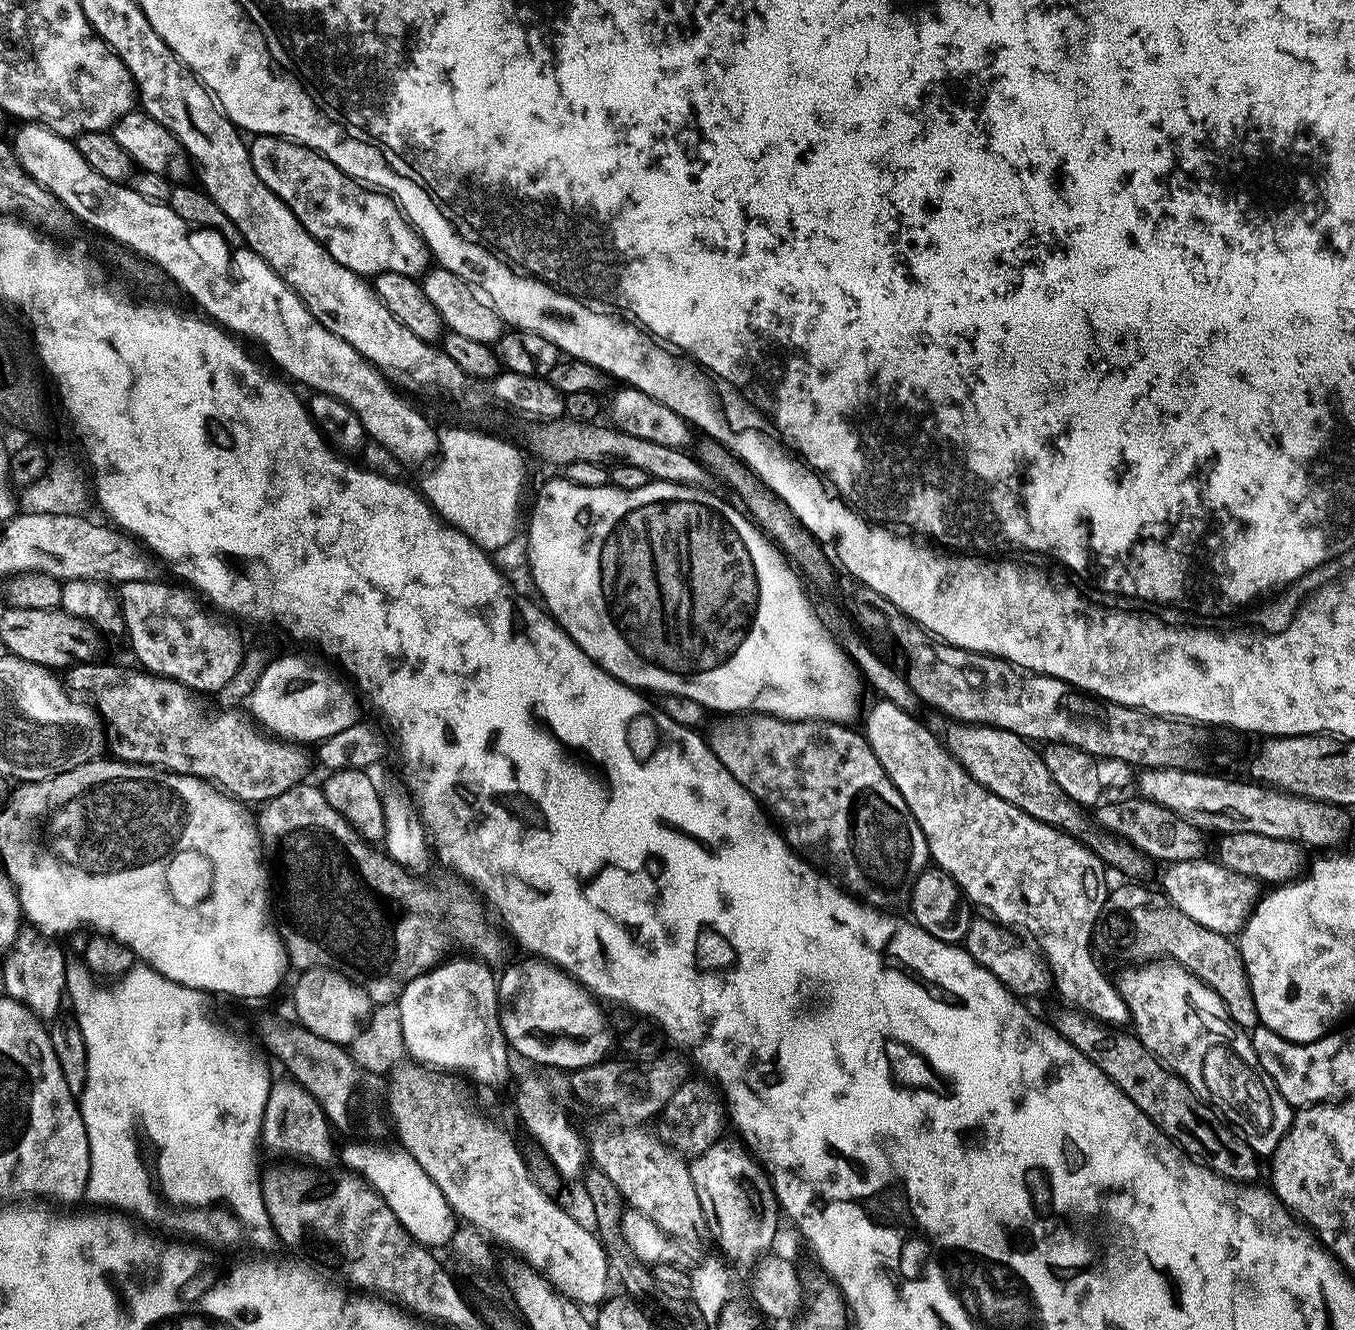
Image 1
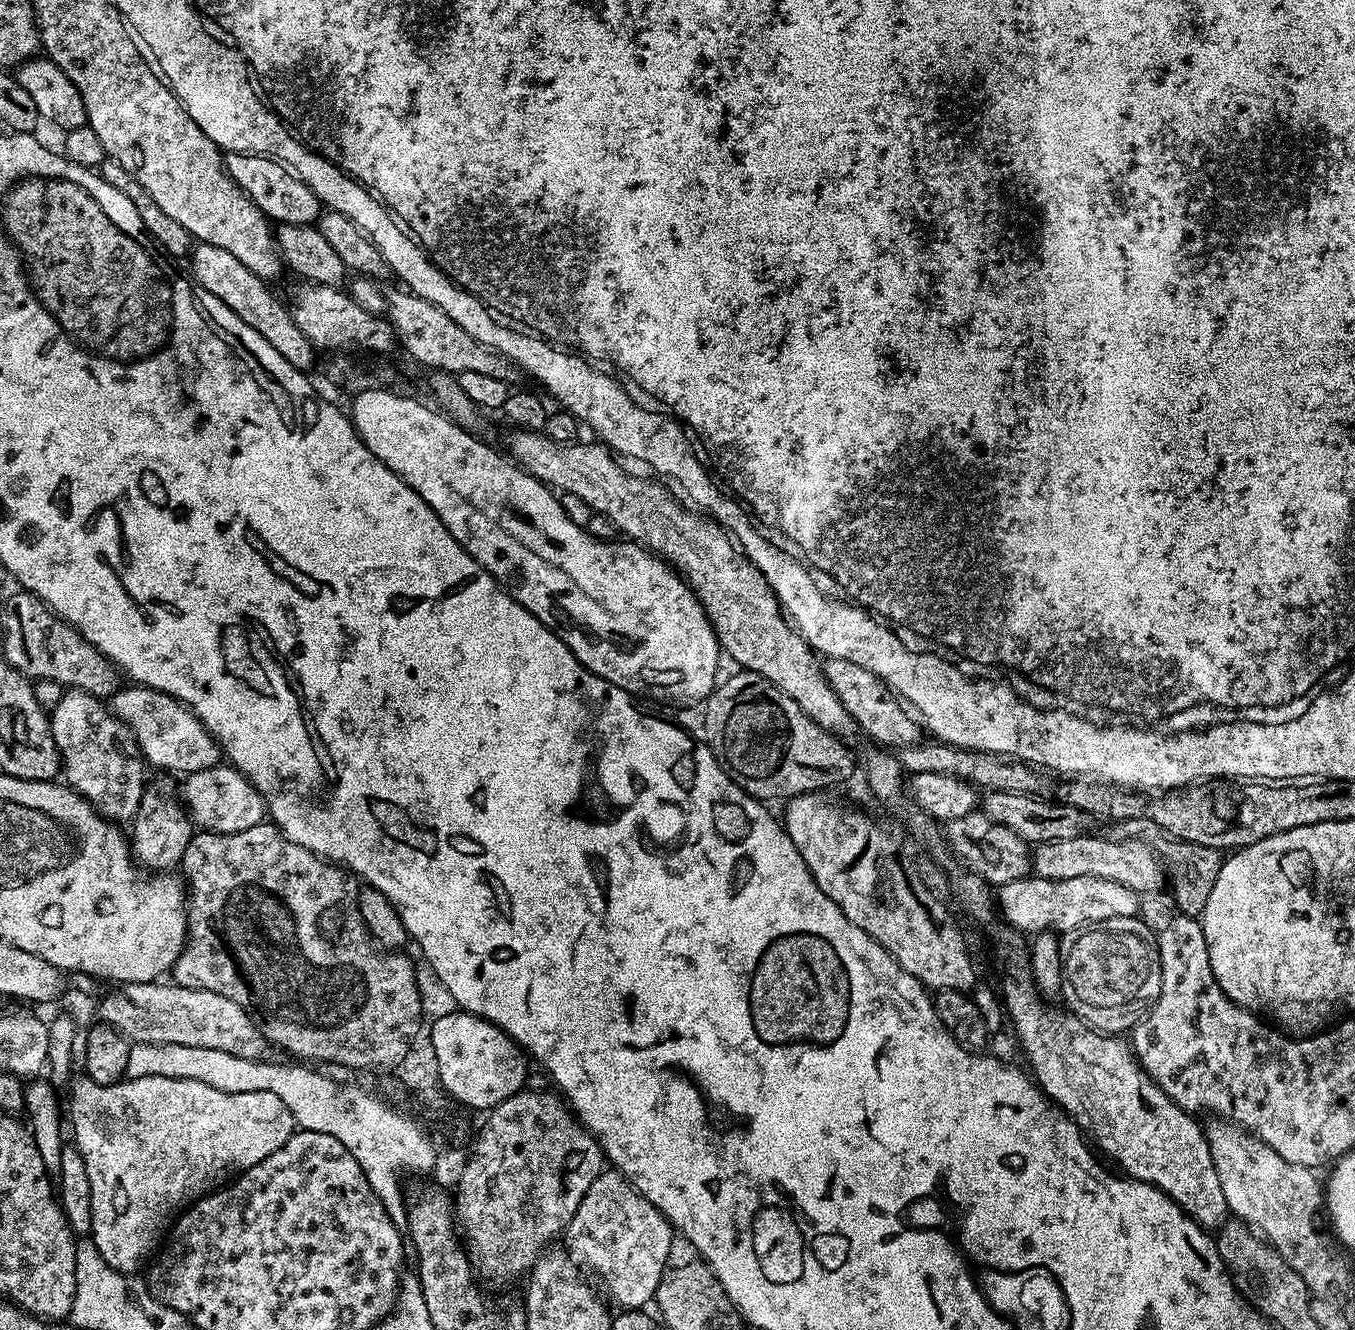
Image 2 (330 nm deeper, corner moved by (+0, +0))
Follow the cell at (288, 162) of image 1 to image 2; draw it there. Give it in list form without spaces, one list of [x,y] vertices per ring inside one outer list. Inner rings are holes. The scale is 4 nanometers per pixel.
[[[229,152],[224,156],[224,169],[230,178],[262,210],[269,221],[280,224],[310,224],[319,221],[320,199],[306,186],[295,172],[279,160],[254,152]]]

